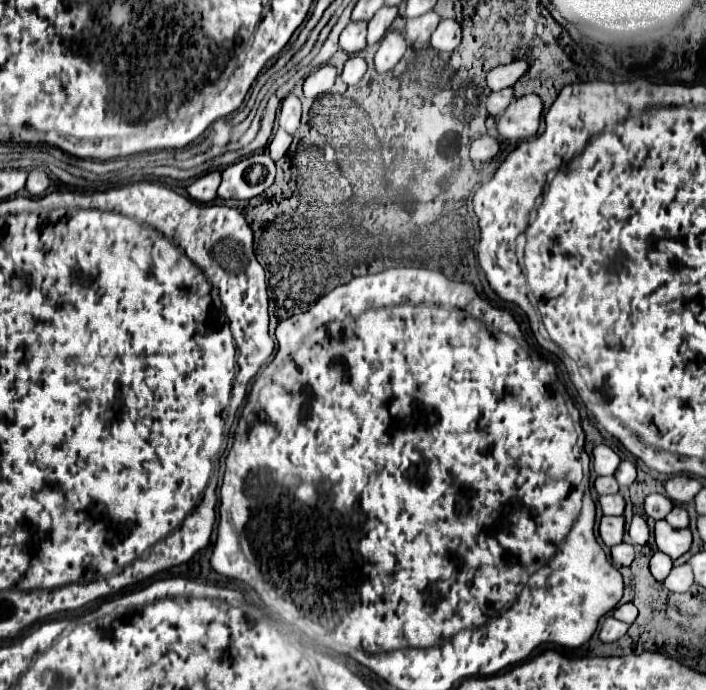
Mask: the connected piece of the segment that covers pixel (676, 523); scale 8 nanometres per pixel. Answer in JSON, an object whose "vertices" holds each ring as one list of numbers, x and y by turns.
{"vertices":[[674,507,674,509,668,513,666,521,668,521,674,529,684,529,684,527,688,527,688,513,686,513,686,509,682,509,682,507]]}

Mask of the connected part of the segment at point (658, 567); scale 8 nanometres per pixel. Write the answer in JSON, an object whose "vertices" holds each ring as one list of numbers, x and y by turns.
{"vertices":[[656,551,650,559,650,573,654,575,656,581,664,581,672,569,672,559,664,555,662,551]]}

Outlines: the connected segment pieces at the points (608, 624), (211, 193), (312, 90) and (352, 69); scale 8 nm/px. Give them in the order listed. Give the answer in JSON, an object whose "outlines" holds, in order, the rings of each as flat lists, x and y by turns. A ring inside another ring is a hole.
{"outlines":[[[608,615,608,617,604,619,600,631,598,631,598,639,600,639,602,643,612,643,612,641,618,641,626,631,628,631,628,625,626,625,626,623,622,623,622,621,614,619,612,615]],[[210,171,206,175,200,175,194,179,194,183,188,185,188,195,198,203,210,203,216,199,216,191,220,185,220,171]],[[332,65,320,67,316,73,312,73,312,75,304,81,304,97,316,99,316,97,324,95,326,91,332,89,334,79,336,79,336,69,334,69]],[[350,57,342,69,342,81,346,85,358,85,366,73,366,61,362,57]]]}

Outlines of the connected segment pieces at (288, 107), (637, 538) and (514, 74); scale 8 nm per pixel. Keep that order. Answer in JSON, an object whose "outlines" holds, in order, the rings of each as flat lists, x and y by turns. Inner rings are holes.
{"outlines":[[[288,95,282,101,282,109,280,109,280,127,288,133,294,133,298,129,300,123,300,99,296,95]],[[640,515,632,517,628,533,630,533,634,545,646,545,646,541,648,541,648,525,646,525,646,521]],[[512,61,508,65,498,65,488,73,488,89,490,91,500,91,504,87,512,87,518,77,528,69,528,65,524,61]]]}

